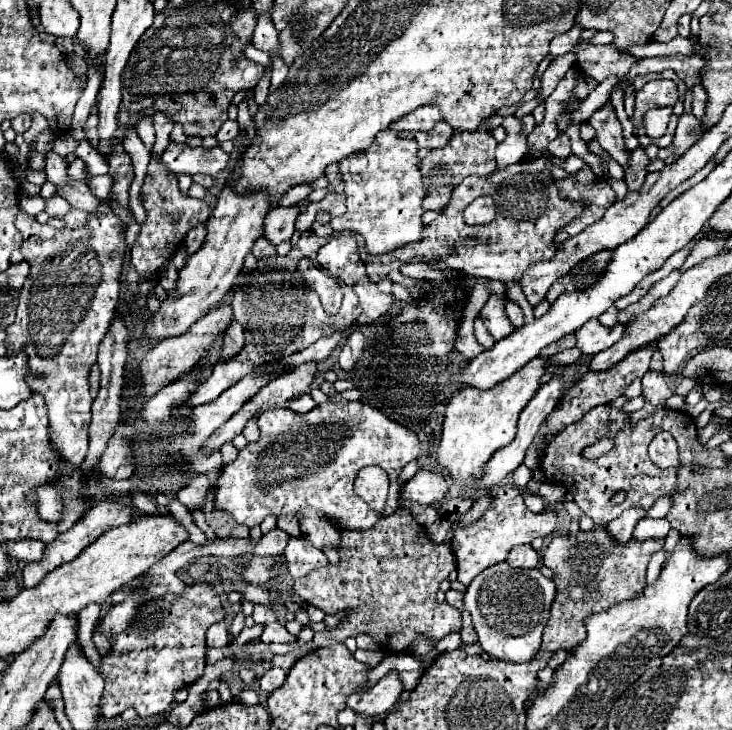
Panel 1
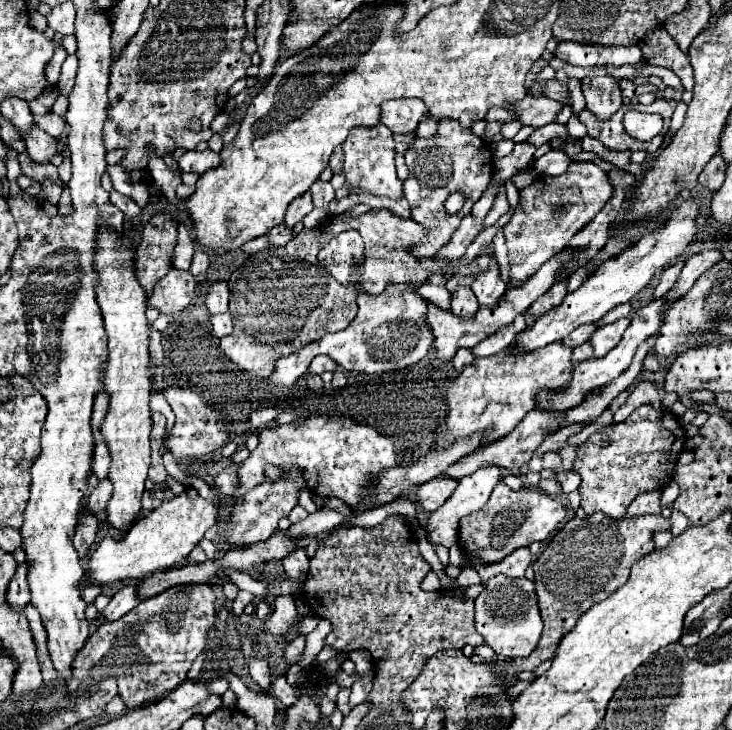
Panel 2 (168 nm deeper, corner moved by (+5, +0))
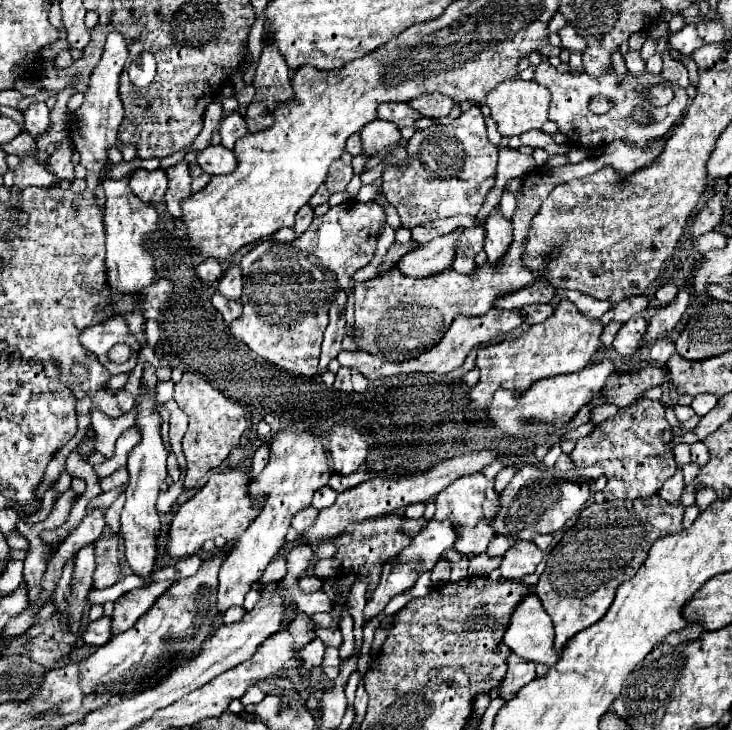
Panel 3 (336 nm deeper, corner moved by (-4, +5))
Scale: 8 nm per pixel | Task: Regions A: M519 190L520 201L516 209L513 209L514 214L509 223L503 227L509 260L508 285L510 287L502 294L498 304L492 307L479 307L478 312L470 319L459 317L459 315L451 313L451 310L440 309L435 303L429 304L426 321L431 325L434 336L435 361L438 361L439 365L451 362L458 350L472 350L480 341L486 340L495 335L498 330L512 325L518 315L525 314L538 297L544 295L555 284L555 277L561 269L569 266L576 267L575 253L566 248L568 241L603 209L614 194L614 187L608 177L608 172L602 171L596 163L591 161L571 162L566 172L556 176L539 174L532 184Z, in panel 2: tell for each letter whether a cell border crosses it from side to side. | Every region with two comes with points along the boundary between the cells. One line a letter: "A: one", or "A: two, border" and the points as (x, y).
A: two, border (565, 248), (550, 257), (521, 285), (510, 287)

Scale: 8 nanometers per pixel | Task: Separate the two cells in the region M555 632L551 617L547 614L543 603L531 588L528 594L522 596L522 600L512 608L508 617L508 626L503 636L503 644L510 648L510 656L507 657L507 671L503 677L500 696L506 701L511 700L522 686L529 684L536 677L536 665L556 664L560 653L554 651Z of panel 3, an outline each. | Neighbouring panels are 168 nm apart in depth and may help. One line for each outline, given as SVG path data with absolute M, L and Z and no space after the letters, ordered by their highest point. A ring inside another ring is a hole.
M531 588L528 594L522 596L522 600L512 608L508 617L508 626L503 636L503 644L510 648L510 653L520 656L520 659L529 660L536 665L547 665L548 667L556 664L560 653L554 651L555 632L551 617L547 614L543 603Z
M510 653L506 664L507 671L502 683L500 683L500 696L509 701L522 686L526 686L531 680L534 680L536 677L536 663L520 659L520 656Z

